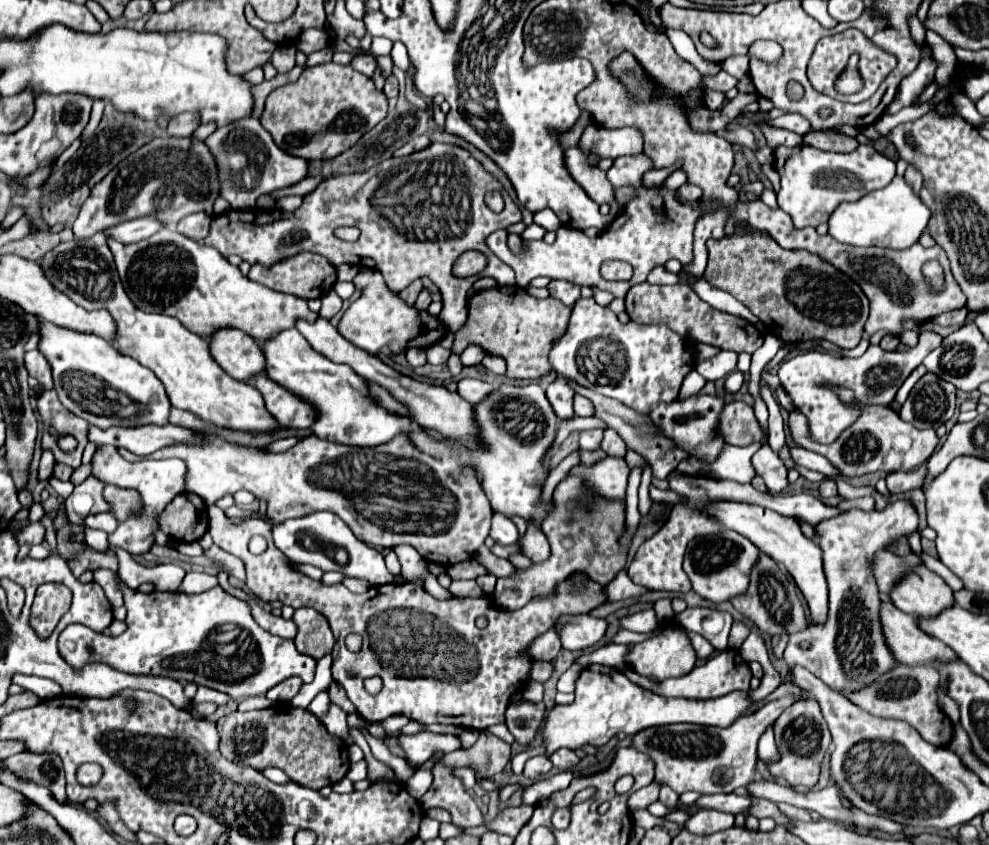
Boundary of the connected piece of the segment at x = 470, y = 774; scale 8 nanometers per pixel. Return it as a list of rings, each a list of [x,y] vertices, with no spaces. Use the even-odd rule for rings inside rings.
[[[456,768],[454,770],[454,775],[462,780],[462,783],[466,789],[474,787],[474,783],[476,783],[474,778],[474,771],[470,768]]]

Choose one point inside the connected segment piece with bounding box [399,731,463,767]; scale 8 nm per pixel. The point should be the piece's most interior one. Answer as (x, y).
(418, 748)

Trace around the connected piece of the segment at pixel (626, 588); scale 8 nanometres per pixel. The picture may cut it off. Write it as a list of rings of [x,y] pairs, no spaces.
[[[626,568],[619,571],[619,573],[615,575],[615,579],[613,579],[611,583],[607,583],[603,589],[605,589],[605,595],[607,595],[607,603],[641,597],[641,595],[645,595],[645,593],[651,591],[651,589],[647,589],[647,587],[639,587],[639,585],[631,583]]]

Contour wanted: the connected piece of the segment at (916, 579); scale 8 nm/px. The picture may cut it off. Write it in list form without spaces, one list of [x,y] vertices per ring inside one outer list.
[[[927,567],[909,573],[903,583],[893,589],[891,599],[901,611],[921,617],[937,617],[955,605],[953,589]]]

